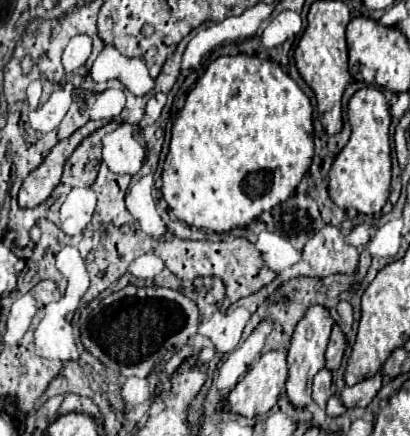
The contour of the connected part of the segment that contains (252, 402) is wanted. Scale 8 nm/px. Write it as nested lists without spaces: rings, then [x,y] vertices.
[[[266,352],[260,356],[260,360],[252,366],[252,370],[222,398],[222,408],[246,418],[254,418],[258,414],[266,414],[278,400],[278,396],[284,392],[284,382],[288,376],[288,362],[286,352]]]

